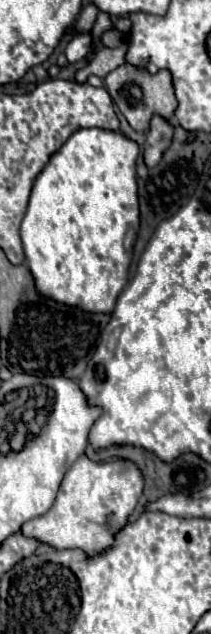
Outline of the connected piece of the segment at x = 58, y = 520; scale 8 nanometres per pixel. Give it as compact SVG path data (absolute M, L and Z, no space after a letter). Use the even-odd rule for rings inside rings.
M82 455L64 475L52 509L42 519L26 523L26 537L54 549L82 549L86 557L96 557L114 545L114 535L126 527L142 495L142 473L126 461L94 463Z

